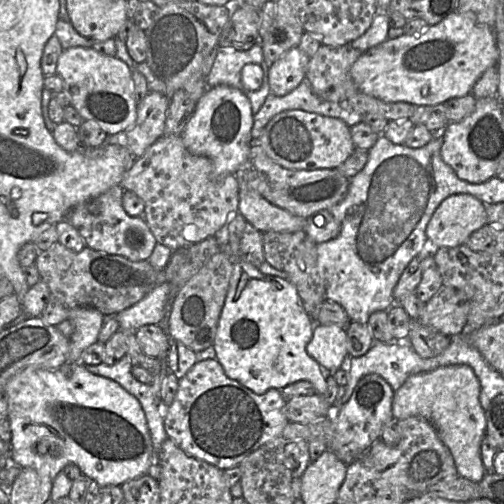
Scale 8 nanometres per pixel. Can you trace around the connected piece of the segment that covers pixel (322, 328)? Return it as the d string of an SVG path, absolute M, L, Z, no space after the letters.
M316 324L306 351L320 366L337 371L348 356L346 329L333 324Z

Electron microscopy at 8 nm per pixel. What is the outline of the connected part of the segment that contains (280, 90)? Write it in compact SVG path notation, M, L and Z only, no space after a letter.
M298 46L291 48L269 66L270 91L284 96L293 91L305 78L310 57Z

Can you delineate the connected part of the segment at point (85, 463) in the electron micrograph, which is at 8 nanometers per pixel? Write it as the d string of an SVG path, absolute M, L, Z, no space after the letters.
M67 362L58 370L46 370L36 367L25 368L8 380L4 388L3 397L7 400L8 420L12 432L12 439L10 441L11 463L21 468L32 468L41 476L45 476L53 481L57 474L64 470L65 466L75 464L89 481L94 480L102 486L121 486L129 480L147 474L152 463L157 462L157 452L153 448L145 413L138 399L117 382L91 373L82 362Z

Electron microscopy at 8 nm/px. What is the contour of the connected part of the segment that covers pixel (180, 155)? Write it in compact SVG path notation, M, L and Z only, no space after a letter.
M162 135L142 156L134 159L120 185L142 199L143 218L157 242L173 251L222 233L239 206L235 174L215 175L211 160L190 153L181 135Z

